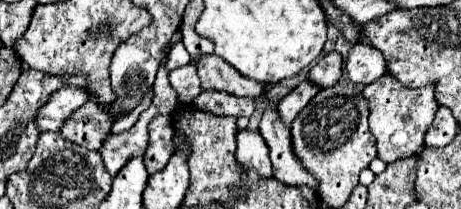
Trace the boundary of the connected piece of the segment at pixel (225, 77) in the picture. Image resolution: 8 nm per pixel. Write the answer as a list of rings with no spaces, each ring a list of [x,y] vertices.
[[[215,54],[201,58],[197,62],[197,72],[201,80],[201,90],[219,90],[253,100],[261,100],[267,94],[263,84],[243,78],[233,66],[227,66],[221,58],[215,58]]]

